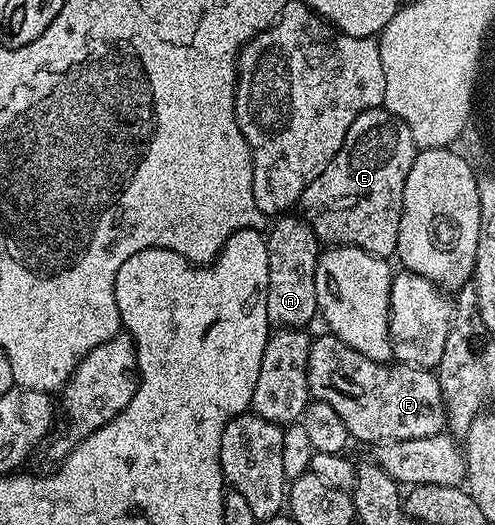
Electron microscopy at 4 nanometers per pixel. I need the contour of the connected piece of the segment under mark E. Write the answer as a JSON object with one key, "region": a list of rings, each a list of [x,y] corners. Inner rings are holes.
{"region":[[[378,108],[363,112],[355,124],[347,128],[343,148],[339,148],[335,160],[331,160],[331,164],[327,164],[327,168],[323,168],[323,172],[319,172],[319,176],[315,176],[315,180],[311,180],[301,193],[299,210],[305,222],[322,243],[363,248],[384,259],[396,255],[399,220],[403,212],[403,188],[407,172],[411,172],[411,164],[418,153],[411,128],[407,128],[407,124],[403,124],[403,120],[396,118],[391,111]]]}

